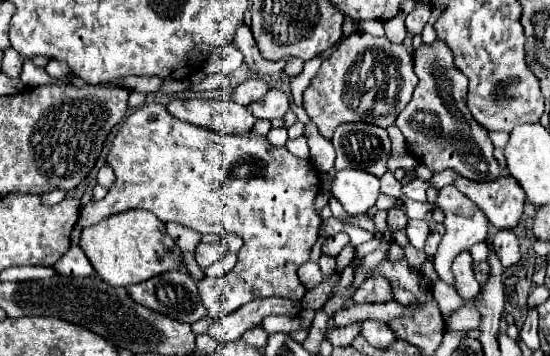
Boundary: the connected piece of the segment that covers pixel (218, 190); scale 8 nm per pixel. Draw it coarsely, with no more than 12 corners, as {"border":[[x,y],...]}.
{"border":[[146,104],[78,226],[142,208],[234,232],[210,320],[300,300],[322,222],[308,158]]}

